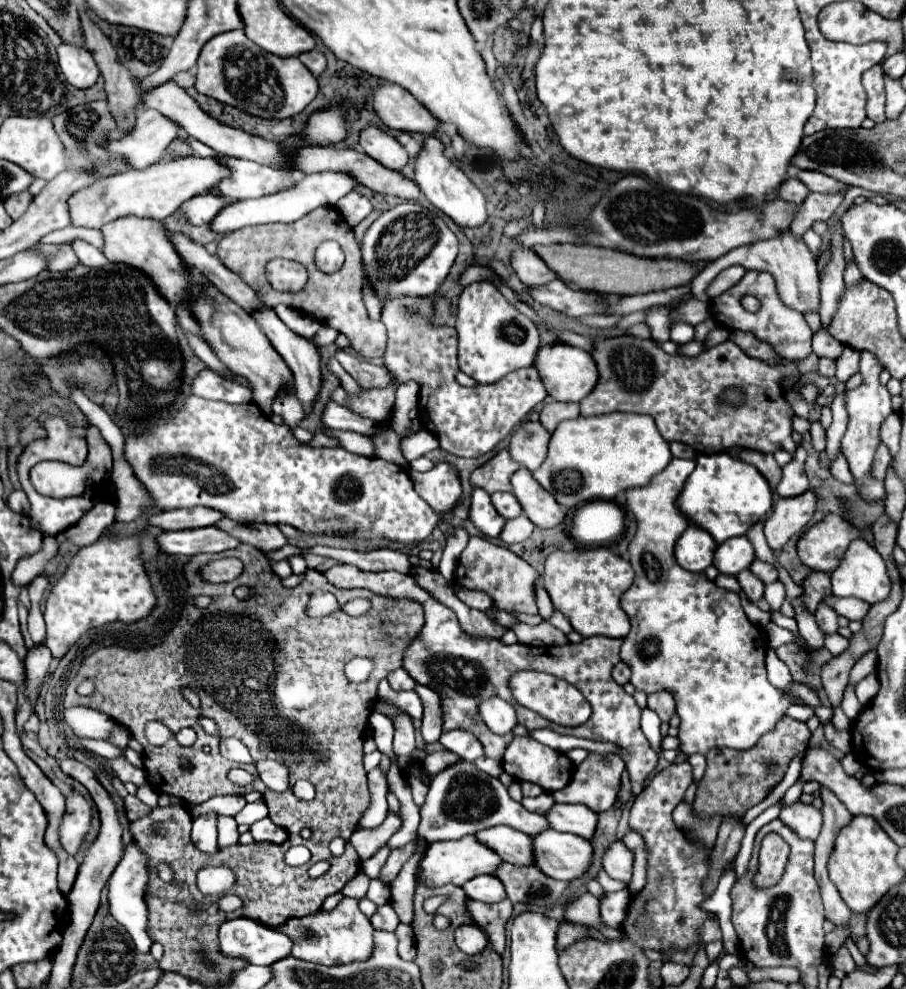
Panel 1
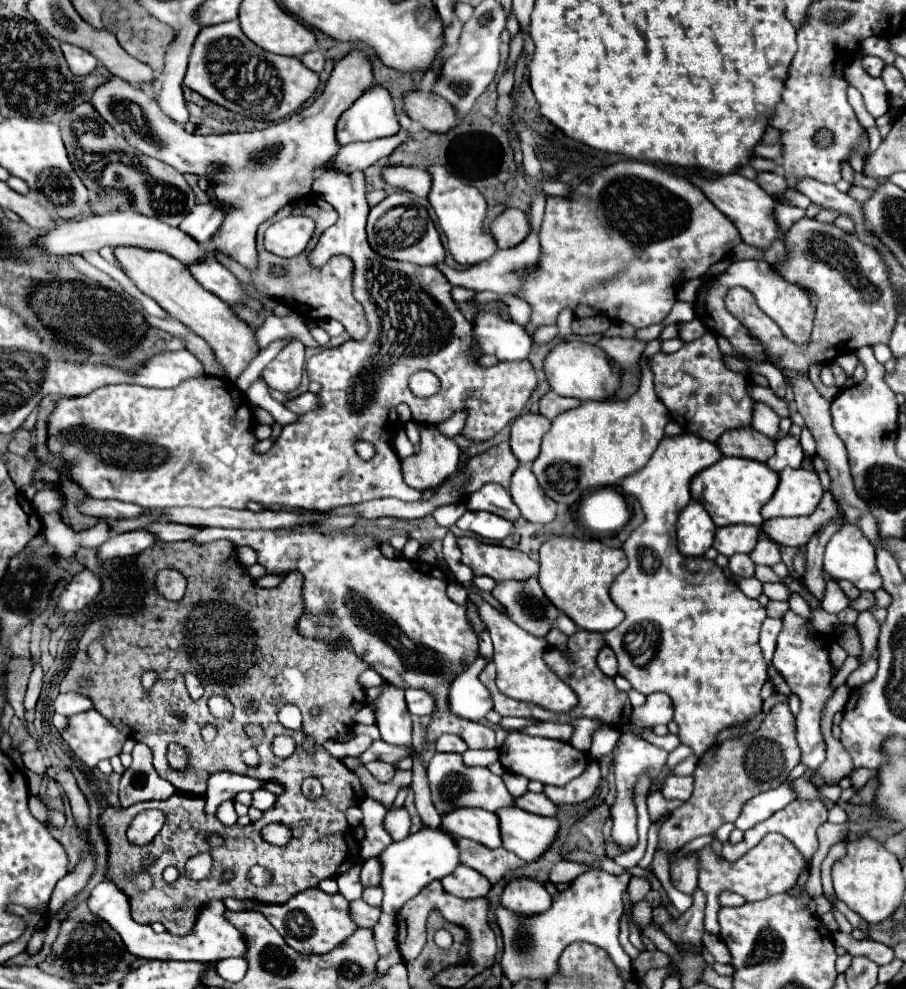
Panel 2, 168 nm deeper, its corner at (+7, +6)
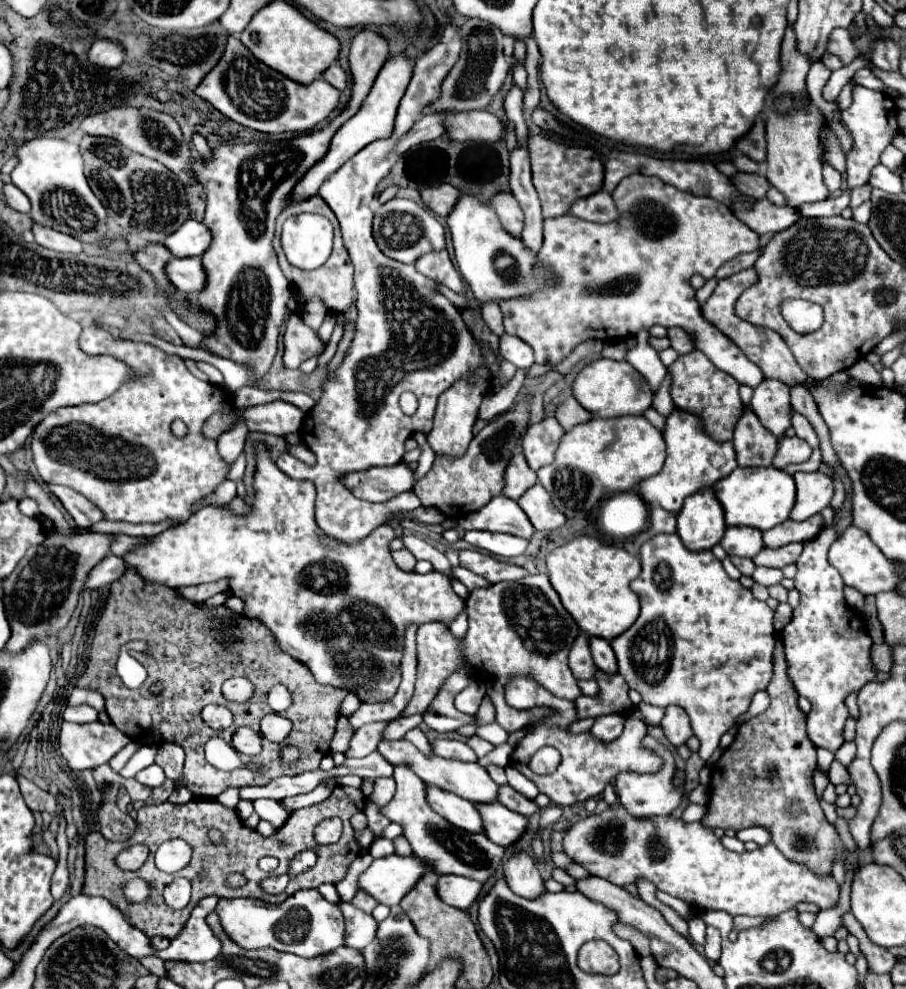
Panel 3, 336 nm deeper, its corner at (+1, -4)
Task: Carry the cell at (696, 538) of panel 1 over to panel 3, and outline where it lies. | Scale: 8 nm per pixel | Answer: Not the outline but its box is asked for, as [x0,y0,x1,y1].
[677,487,725,551]

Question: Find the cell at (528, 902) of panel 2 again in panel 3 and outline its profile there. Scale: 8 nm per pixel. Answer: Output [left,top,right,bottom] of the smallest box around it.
[503,851,545,899]

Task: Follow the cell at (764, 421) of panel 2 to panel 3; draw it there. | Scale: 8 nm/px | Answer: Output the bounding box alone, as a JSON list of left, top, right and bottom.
[751,379,793,437]

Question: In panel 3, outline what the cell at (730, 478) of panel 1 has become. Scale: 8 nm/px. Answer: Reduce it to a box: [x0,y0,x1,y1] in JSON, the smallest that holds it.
[713,467,795,531]

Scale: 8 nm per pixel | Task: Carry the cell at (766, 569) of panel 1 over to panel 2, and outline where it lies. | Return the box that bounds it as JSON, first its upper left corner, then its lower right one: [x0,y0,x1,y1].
[751,541,781,567]

